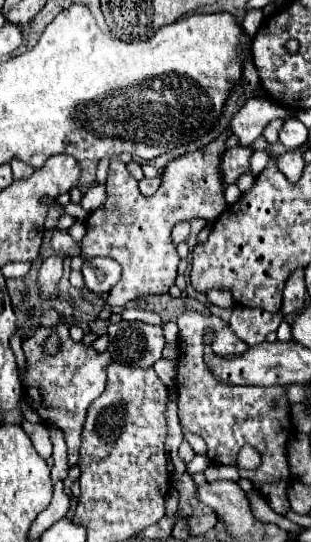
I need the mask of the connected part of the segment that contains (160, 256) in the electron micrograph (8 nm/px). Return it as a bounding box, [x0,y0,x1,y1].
[80,127,232,307]

